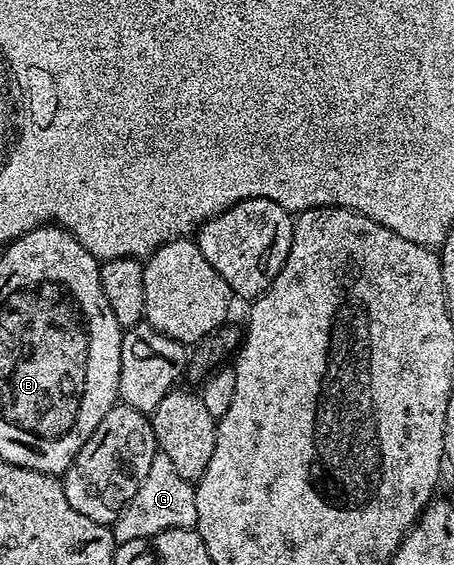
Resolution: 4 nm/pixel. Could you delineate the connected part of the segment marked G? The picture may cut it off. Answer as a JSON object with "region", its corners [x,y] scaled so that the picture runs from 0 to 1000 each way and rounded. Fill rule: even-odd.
{"region":[[[346,805],[333,818],[333,832],[324,846],[315,846],[315,860],[297,867],[297,881],[267,904],[267,915],[244,931],[249,954],[258,963],[328,956],[348,949],[359,938],[379,935],[432,935],[434,912],[430,910],[430,864],[423,855],[394,846],[377,811]]]}

